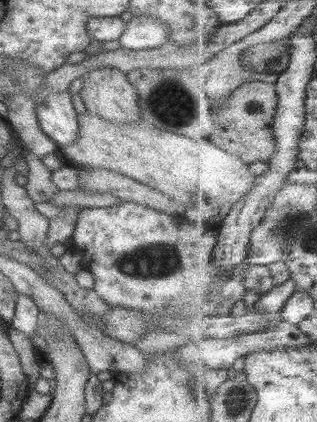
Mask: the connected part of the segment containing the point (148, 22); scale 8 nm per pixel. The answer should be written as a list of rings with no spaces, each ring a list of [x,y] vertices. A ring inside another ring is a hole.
[[[133,16],[117,39],[123,49],[145,50],[167,44],[167,26],[151,17]]]

